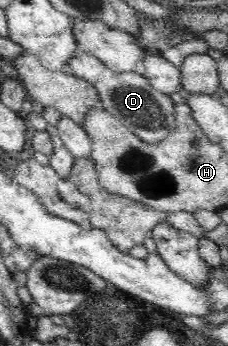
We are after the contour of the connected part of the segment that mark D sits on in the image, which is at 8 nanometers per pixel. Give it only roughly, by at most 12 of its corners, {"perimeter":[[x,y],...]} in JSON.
{"perimeter":[[93,55],[67,64],[143,142],[177,126],[175,103],[145,76]]}

